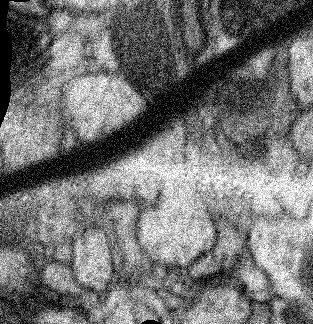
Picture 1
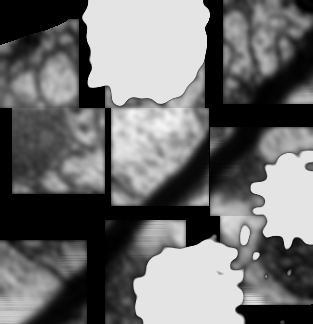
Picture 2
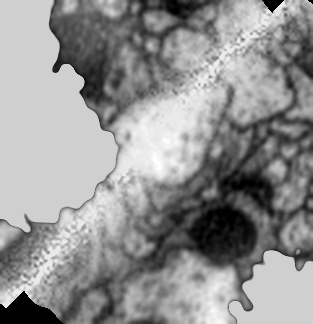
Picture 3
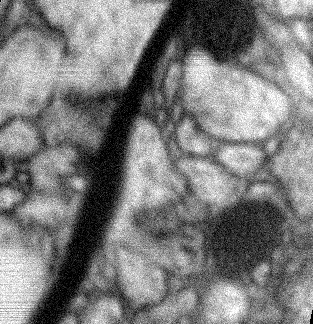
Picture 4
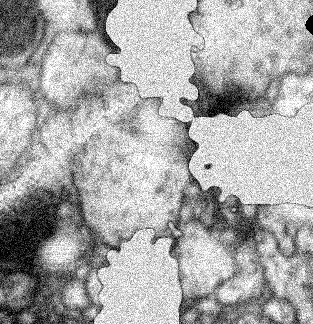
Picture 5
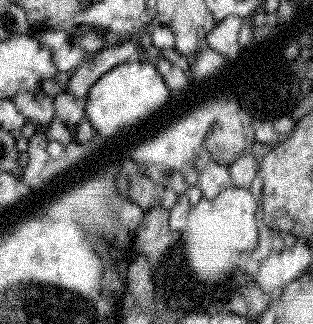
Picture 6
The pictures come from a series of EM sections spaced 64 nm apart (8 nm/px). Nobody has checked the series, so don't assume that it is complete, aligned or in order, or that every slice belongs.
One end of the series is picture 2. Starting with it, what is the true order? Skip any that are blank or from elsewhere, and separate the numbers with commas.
2, 5, 3, 1, 4, 6

